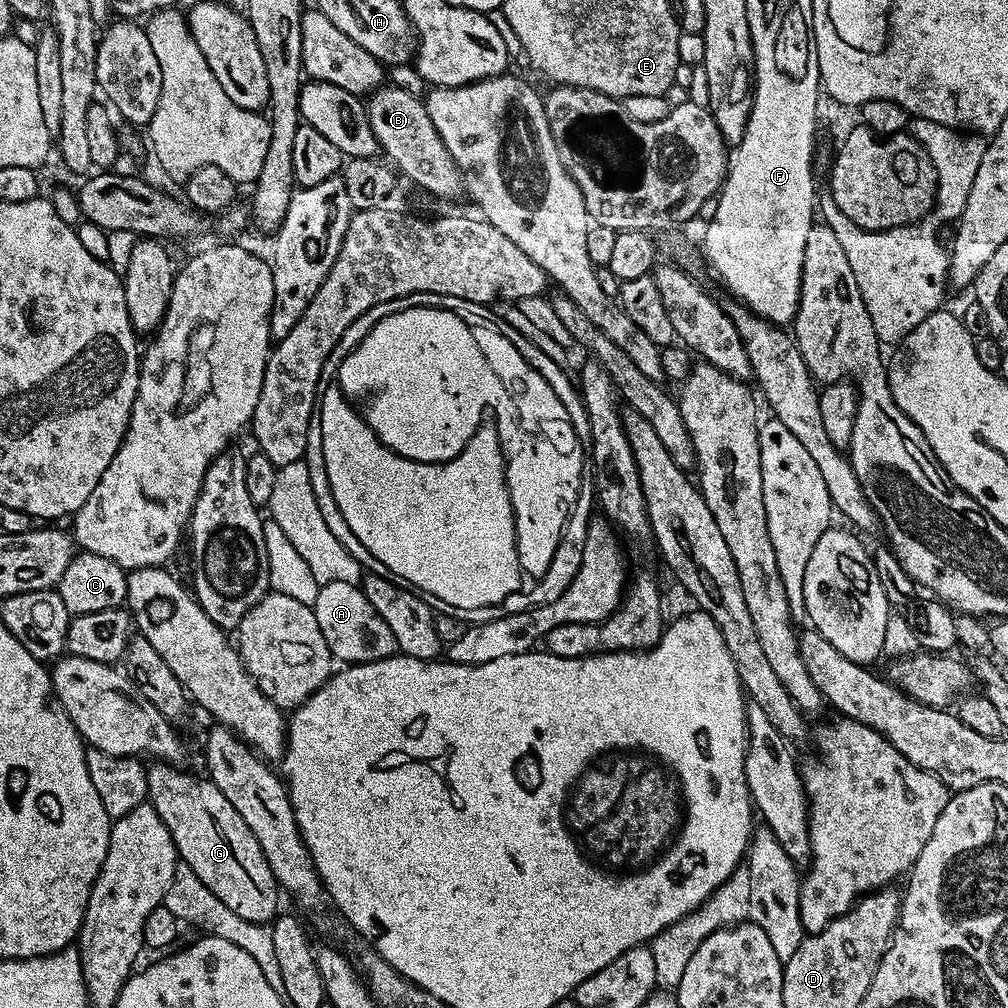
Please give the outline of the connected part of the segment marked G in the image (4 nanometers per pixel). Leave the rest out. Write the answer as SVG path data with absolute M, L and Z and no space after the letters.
M152 762L146 768L146 786L148 787L148 800L154 806L158 818L170 830L170 838L176 847L177 857L182 861L183 867L188 868L210 889L215 896L238 918L246 918L246 922L267 925L269 922L276 920L280 908L281 889L276 883L274 874L270 870L270 862L266 862L266 854L254 838L250 826L242 822L242 814L230 806L226 794L214 786L211 778L205 778L203 775L191 776L188 772L183 772L183 767L165 764L163 762Z

